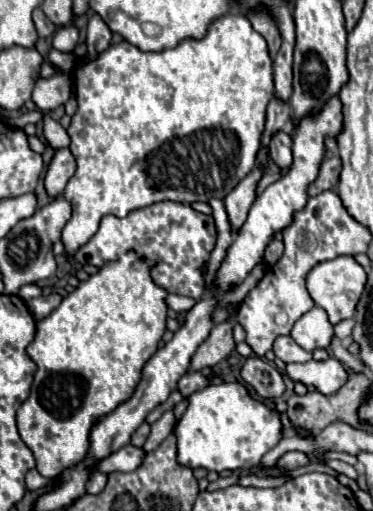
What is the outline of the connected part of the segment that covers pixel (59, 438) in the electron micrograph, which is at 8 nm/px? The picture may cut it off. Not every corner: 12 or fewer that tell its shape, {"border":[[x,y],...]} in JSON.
{"border":[[106,263],[42,321],[18,431],[84,459],[166,331],[152,263]]}

